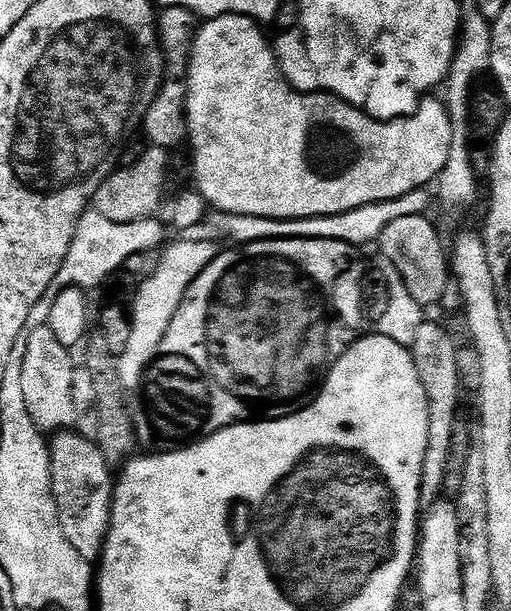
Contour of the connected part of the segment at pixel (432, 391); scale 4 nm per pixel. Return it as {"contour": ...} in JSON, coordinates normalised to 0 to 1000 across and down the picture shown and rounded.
{"contour":[[[832,524],[818,538],[818,548],[804,568],[808,592],[832,630],[840,656],[840,732],[824,774],[822,813],[855,815],[863,809],[863,794],[871,789],[871,761],[883,751],[886,735],[886,676],[894,671],[894,656],[902,651],[902,606],[894,601],[894,566],[886,553],[855,527]]]}

